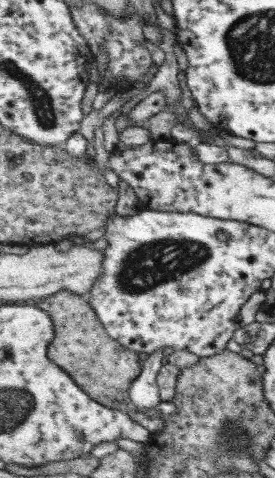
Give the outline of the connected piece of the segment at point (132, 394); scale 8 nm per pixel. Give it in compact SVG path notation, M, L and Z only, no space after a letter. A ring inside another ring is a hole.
M159 348L142 361L141 373L129 388L129 397L133 408L142 410L143 408L155 408L159 405L161 398L157 376L165 361L166 353L166 350Z

